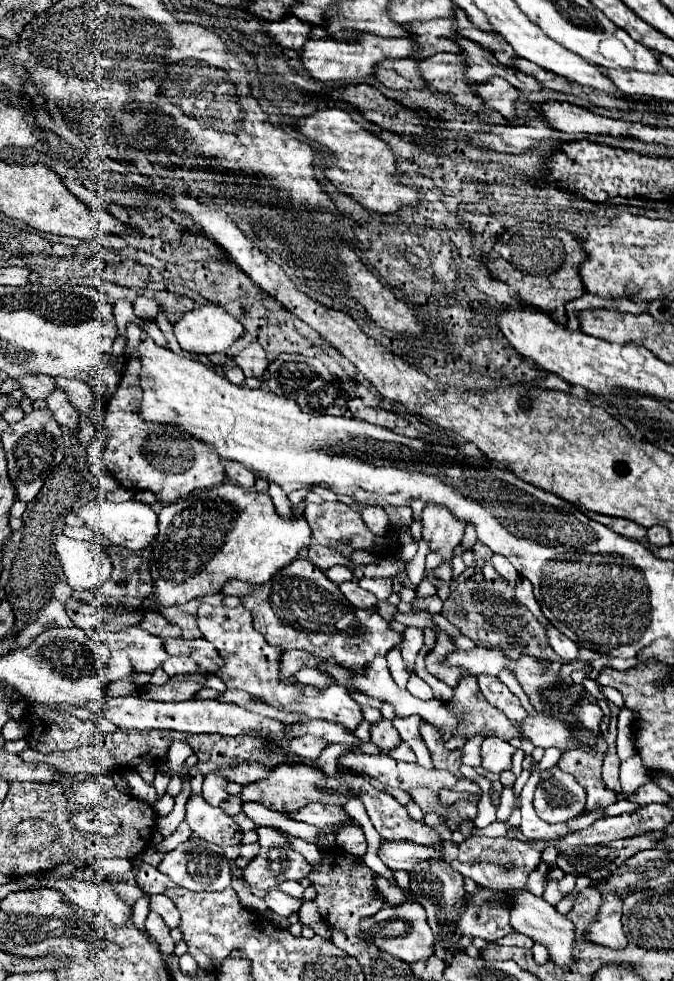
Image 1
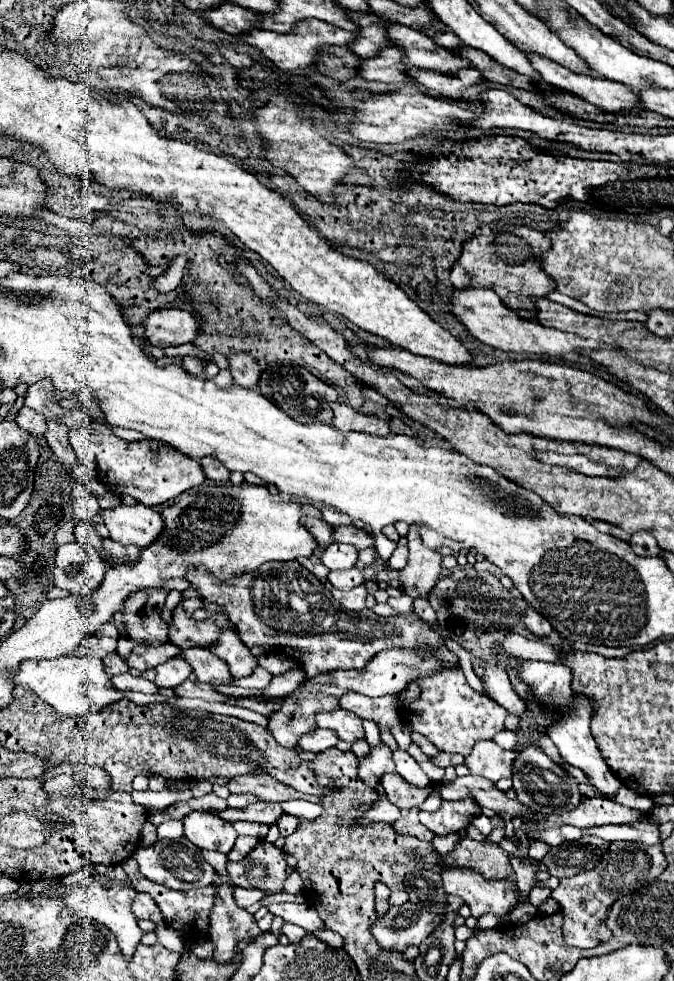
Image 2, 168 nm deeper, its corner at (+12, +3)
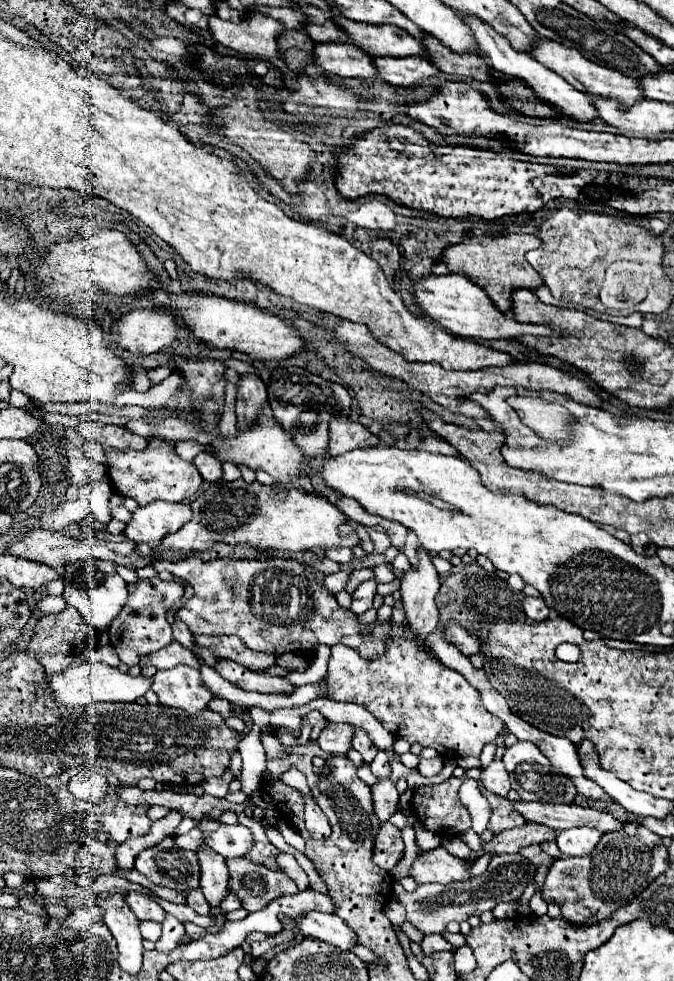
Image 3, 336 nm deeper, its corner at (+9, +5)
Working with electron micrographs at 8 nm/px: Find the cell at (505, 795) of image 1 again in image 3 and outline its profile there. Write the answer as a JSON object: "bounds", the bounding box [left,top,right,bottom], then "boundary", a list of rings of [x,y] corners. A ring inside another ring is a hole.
{"bounds":[460,780,490,834],"boundary":[[[464,780],[464,784],[460,786],[460,800],[462,804],[468,808],[470,816],[472,816],[472,828],[474,832],[482,834],[486,830],[488,818],[490,818],[490,804],[488,800],[482,796],[479,784],[476,780]]]}

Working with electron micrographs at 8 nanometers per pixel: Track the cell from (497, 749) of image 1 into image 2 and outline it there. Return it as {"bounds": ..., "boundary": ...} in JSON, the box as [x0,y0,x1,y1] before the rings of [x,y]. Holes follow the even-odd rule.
{"bounds":[465,740,515,782],"boundary":[[[481,740],[475,744],[471,756],[465,758],[465,766],[475,776],[499,782],[501,778],[511,778],[511,762],[515,756],[515,752],[503,750],[491,740]]]}

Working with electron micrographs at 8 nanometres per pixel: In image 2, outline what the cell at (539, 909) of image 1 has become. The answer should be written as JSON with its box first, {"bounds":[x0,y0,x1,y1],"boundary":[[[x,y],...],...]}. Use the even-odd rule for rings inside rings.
{"bounds":[437,868,519,919],"boundary":[[[437,868],[441,874],[441,882],[447,894],[455,894],[461,896],[467,906],[471,908],[471,916],[479,919],[479,916],[493,912],[493,914],[509,914],[517,904],[519,904],[519,892],[513,880],[487,880],[483,876],[479,876],[479,872],[475,872],[473,868]]]}

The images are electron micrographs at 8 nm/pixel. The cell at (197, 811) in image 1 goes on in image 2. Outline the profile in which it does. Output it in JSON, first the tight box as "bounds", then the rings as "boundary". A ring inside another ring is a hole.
{"bounds":[183,812,237,854],"boundary":[[[191,812],[183,818],[185,836],[199,848],[217,850],[227,854],[237,838],[237,832],[231,822],[221,820],[219,816],[207,812]]]}

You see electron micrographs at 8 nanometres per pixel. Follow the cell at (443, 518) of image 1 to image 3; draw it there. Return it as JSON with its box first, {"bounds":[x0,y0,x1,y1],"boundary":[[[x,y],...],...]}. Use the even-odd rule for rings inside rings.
{"bounds":[400,546,440,634],"boundary":[[[418,546],[416,556],[418,564],[402,572],[400,592],[408,624],[418,634],[430,634],[434,632],[434,628],[438,628],[438,608],[434,598],[438,594],[440,582],[428,550]]]}

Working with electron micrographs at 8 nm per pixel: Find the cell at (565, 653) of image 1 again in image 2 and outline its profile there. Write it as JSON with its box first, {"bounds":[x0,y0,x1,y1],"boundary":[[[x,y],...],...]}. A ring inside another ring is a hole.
{"bounds":[525,606,553,638],"boundary":[[[531,606],[527,608],[525,624],[527,624],[527,628],[531,630],[531,634],[533,634],[533,636],[539,636],[539,638],[541,638],[541,636],[547,636],[547,634],[553,632],[551,624],[549,624],[543,616],[539,616],[539,612],[535,612]]]}

